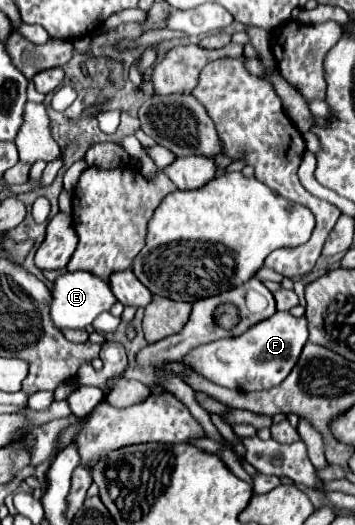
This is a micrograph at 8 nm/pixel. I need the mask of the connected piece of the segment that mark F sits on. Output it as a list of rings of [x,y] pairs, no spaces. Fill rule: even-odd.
[[[275,313],[273,317],[257,323],[239,337],[225,337],[195,347],[183,357],[183,363],[201,377],[229,389],[241,389],[245,393],[277,387],[297,363],[303,345],[307,343],[307,319],[293,317],[291,313]]]

